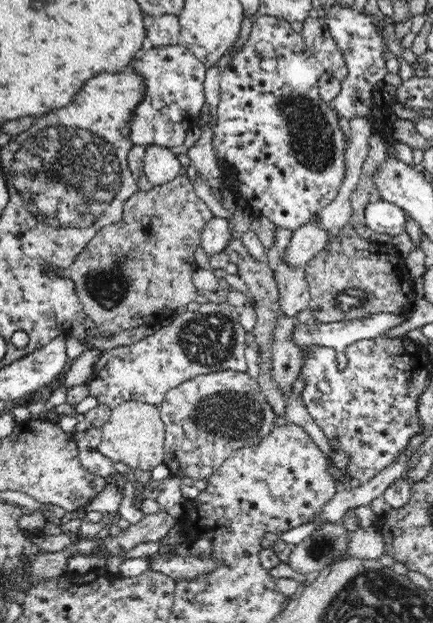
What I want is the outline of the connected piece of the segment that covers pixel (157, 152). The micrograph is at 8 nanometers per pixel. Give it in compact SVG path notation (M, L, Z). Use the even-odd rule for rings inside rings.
M150 145L143 158L144 174L154 185L165 185L180 175L183 164L169 147Z

